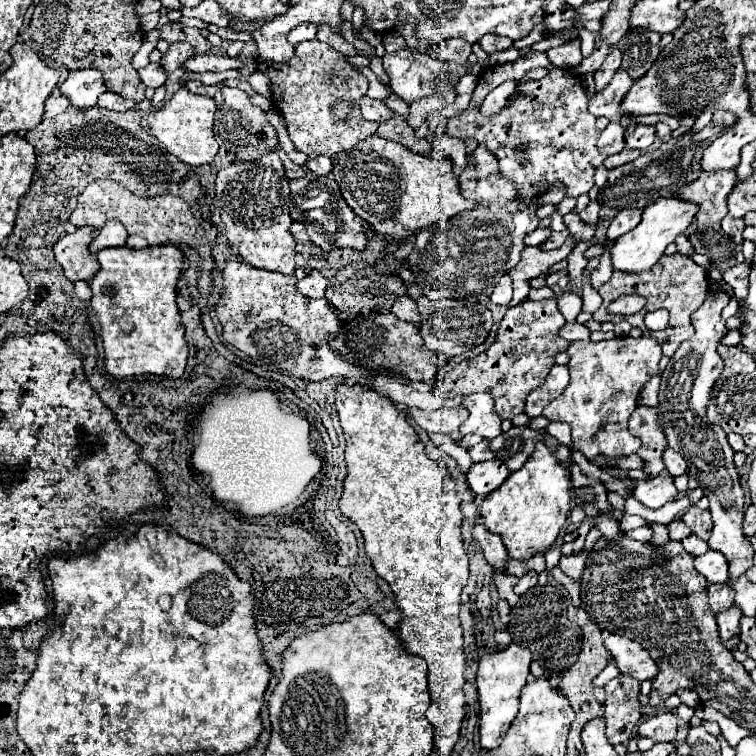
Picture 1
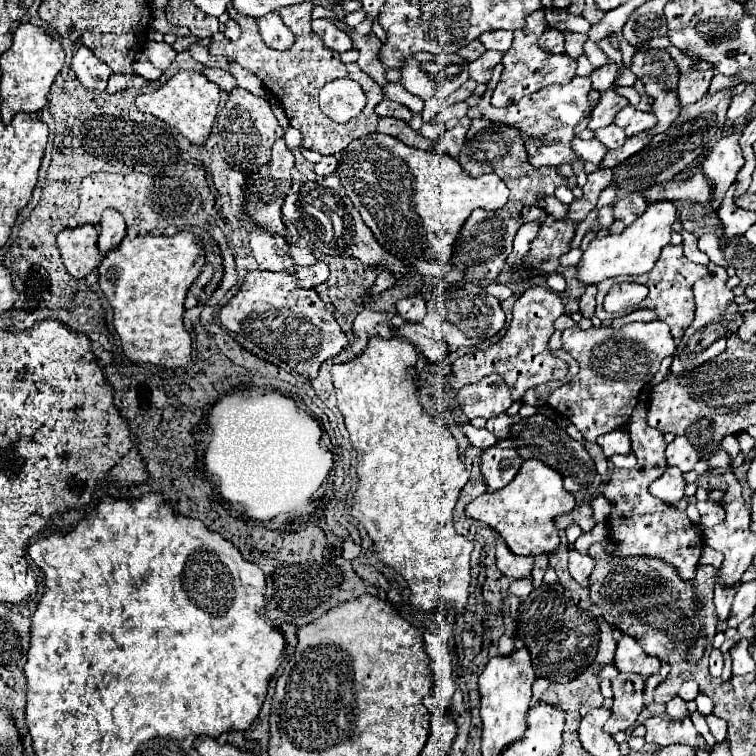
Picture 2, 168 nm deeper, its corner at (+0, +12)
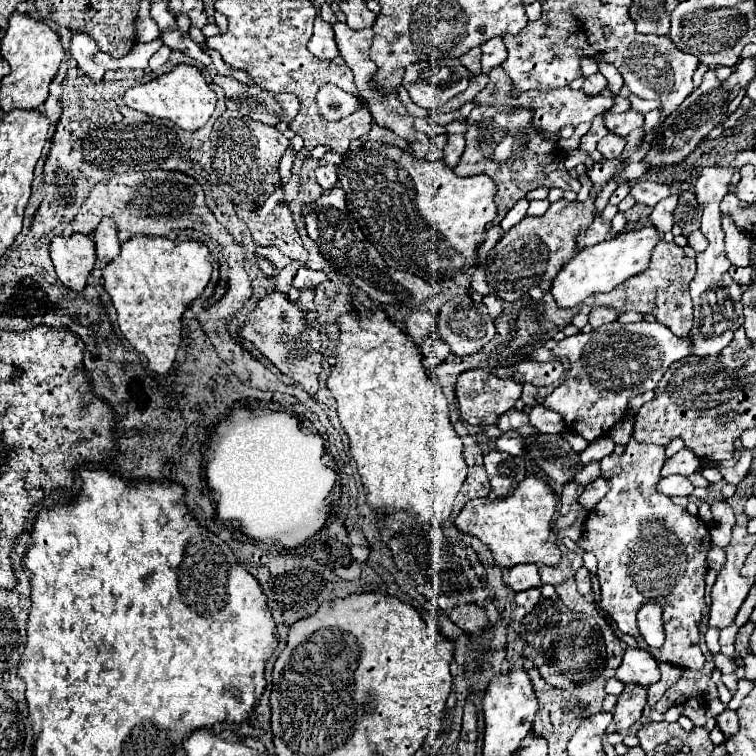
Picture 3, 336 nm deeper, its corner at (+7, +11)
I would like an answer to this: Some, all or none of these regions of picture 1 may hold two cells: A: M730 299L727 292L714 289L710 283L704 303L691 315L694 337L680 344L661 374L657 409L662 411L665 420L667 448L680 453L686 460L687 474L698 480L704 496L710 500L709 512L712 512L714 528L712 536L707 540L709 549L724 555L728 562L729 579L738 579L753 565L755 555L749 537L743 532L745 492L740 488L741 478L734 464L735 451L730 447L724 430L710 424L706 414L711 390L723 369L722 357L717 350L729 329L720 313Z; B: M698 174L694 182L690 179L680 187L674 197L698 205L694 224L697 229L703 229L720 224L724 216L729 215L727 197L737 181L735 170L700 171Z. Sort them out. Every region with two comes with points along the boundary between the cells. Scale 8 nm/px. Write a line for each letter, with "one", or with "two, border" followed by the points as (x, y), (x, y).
A: one
B: one

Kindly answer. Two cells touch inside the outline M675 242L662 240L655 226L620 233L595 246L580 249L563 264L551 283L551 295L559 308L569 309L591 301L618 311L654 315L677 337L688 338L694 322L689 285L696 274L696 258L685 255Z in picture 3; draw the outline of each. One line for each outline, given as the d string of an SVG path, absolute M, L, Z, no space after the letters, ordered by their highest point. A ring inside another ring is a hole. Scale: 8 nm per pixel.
M645 225L641 229L620 233L612 239L595 246L580 249L574 257L563 264L551 283L551 295L559 308L569 309L587 303L595 294L613 291L618 285L647 269L653 249L662 240L655 226Z
M660 240L657 243L647 269L618 285L613 291L595 294L590 299L591 303L605 305L618 311L638 311L646 315L654 315L656 322L665 325L677 337L688 338L694 322L694 308L690 297L689 285L696 274L696 258L685 255L680 246L675 242L667 243Z

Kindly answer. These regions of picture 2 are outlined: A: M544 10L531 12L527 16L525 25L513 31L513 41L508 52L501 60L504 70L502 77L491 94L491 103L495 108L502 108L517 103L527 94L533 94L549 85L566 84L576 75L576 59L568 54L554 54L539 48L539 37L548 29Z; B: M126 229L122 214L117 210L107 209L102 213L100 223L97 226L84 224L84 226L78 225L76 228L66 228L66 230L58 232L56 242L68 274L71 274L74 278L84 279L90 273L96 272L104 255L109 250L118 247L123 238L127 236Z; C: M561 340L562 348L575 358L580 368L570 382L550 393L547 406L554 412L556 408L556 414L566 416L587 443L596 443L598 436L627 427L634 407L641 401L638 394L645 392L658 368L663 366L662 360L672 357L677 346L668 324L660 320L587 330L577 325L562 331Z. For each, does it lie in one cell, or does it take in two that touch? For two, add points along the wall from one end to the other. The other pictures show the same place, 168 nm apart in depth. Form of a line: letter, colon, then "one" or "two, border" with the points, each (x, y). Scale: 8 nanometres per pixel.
A: one
B: two, border (96, 226), (98, 232), (96, 247), (103, 255)
C: one

